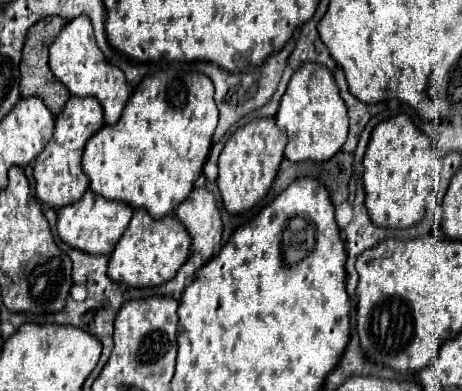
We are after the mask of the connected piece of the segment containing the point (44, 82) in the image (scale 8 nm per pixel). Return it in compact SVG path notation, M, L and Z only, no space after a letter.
M44 17L38 23L34 23L28 29L28 37L26 37L22 61L20 61L20 97L24 97L24 99L26 97L40 97L54 117L64 109L64 105L70 97L70 91L56 81L54 73L48 67L48 47L56 39L62 25L64 25L64 19L60 19L60 17Z

